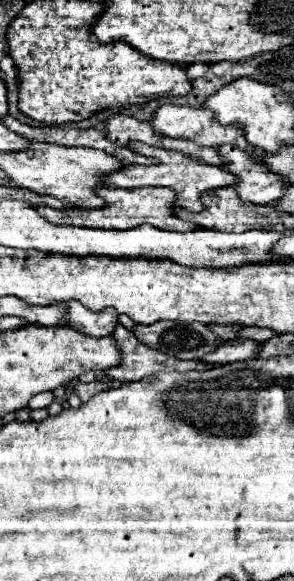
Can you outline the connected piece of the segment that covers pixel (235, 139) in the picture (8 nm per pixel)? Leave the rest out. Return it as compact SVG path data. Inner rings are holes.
M161 105L155 111L151 125L161 135L167 135L167 137L173 137L173 139L193 139L197 145L205 145L205 147L219 147L219 145L225 145L225 143L235 143L243 151L249 149L249 143L243 135L243 127L239 127L239 123L219 125L219 123L215 123L215 115L211 115L211 111L201 109L201 107L195 109L195 107L189 107L189 105Z

